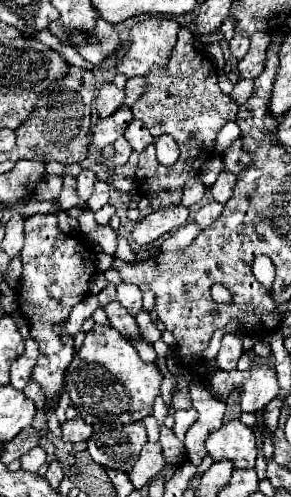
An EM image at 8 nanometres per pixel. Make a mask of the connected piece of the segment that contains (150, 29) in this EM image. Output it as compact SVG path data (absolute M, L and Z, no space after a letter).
M150 17L136 23L126 57L116 67L126 77L146 77L152 65L166 67L170 51L174 49L180 25L166 17Z

